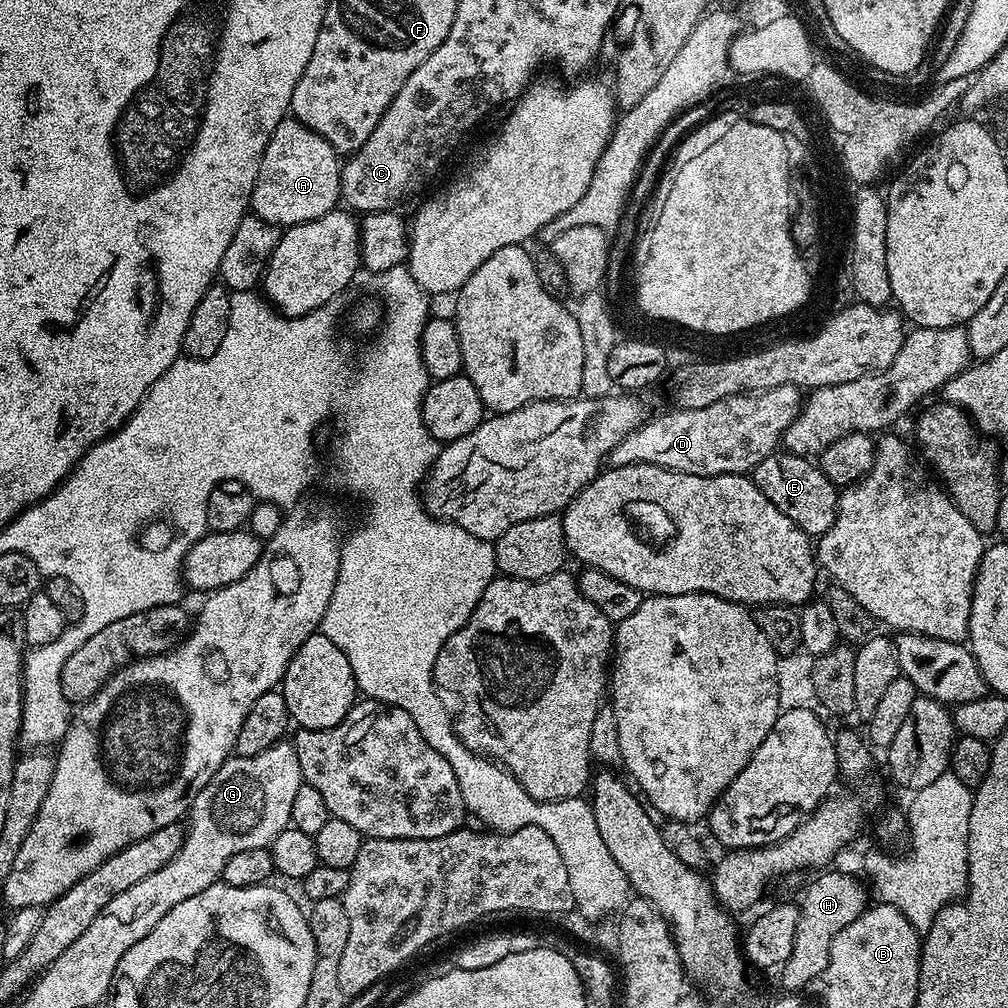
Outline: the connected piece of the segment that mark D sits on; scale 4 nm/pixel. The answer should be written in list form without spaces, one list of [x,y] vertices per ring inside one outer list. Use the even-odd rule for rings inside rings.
[[[794,384],[774,386],[761,392],[741,392],[738,396],[727,396],[714,406],[701,408],[680,408],[676,412],[668,412],[665,416],[645,419],[639,428],[635,428],[608,455],[609,465],[621,468],[631,464],[653,464],[669,468],[682,474],[698,474],[699,476],[721,476],[722,474],[748,474],[762,462],[762,458],[777,451],[783,441],[784,432],[794,422],[802,407],[802,392]]]

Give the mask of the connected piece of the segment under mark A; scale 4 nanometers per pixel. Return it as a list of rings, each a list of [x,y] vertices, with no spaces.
[[[285,118],[274,126],[270,142],[260,159],[258,178],[250,201],[251,211],[258,218],[277,226],[291,226],[322,218],[341,203],[341,157],[314,130],[300,120]]]

